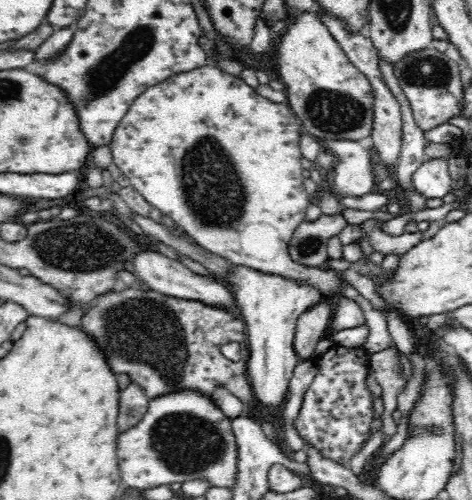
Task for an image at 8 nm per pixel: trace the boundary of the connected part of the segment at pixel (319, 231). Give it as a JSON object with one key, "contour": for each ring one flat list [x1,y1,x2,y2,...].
{"contour":[[341,212,322,214,317,220,305,220,294,230,287,250,290,257,306,267,320,266,327,253,327,243,349,226]]}

